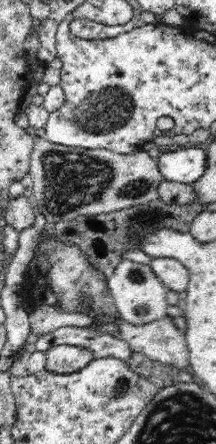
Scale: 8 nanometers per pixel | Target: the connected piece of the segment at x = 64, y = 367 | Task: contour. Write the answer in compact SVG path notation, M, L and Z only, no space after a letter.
M54 345L45 351L45 369L56 374L76 373L95 357L89 349L73 345Z

